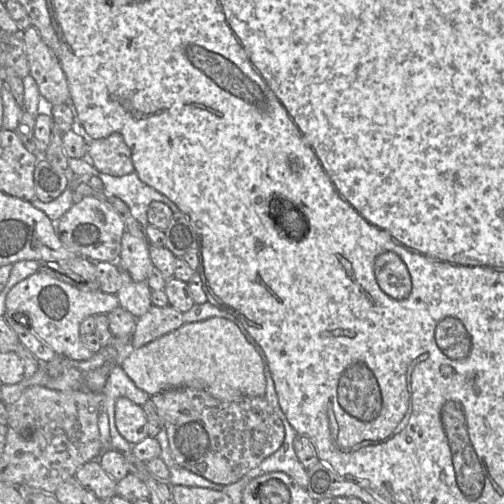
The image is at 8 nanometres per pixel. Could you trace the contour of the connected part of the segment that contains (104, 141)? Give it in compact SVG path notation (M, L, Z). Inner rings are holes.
M118 133L89 141L87 155L101 173L120 177L134 172L131 150Z

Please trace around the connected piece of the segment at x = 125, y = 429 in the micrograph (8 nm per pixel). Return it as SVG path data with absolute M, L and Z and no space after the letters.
M127 398L115 404L115 425L119 434L128 442L137 444L148 435L148 419L143 408Z

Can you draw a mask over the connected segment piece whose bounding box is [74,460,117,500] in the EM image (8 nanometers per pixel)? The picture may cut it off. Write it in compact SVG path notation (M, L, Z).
M92 460L82 465L74 477L101 500L117 495L117 481L97 461Z

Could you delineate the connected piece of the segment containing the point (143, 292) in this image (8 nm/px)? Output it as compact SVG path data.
M121 271L122 286L115 294L119 307L130 312L137 319L152 306L151 289L146 281L135 282L126 271Z

